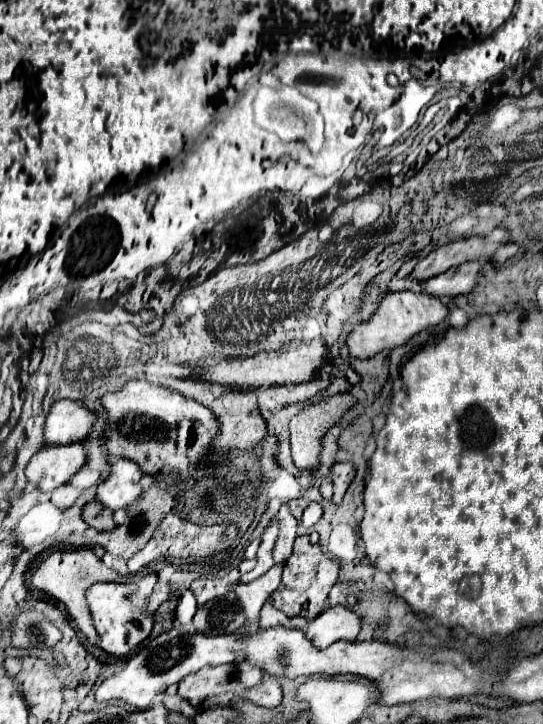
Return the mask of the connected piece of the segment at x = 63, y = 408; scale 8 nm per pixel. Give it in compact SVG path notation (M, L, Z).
M60 400L46 418L46 444L82 442L96 422L96 414L78 400Z

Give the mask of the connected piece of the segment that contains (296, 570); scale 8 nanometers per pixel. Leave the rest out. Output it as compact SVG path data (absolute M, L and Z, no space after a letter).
M298 536L296 544L294 544L294 552L292 556L284 562L284 572L282 572L282 582L276 588L276 592L272 592L272 606L280 612L284 612L288 618L306 618L312 620L318 614L324 612L326 608L326 600L328 600L328 592L330 588L338 582L338 570L340 564L332 558L328 558L318 544L310 544L308 536Z

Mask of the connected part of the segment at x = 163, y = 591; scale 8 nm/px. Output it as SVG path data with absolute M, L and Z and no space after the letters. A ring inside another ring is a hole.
M158 582L158 584L154 586L154 592L150 594L150 598L148 598L148 602L146 602L146 612L148 612L150 616L154 616L156 608L158 608L162 602L166 602L168 598L170 598L170 586L164 584L164 582Z

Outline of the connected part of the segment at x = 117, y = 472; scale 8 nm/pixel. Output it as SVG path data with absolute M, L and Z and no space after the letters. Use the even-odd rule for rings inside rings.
M114 460L110 462L110 476L98 486L96 500L100 500L110 510L126 510L142 494L142 472L134 462Z

